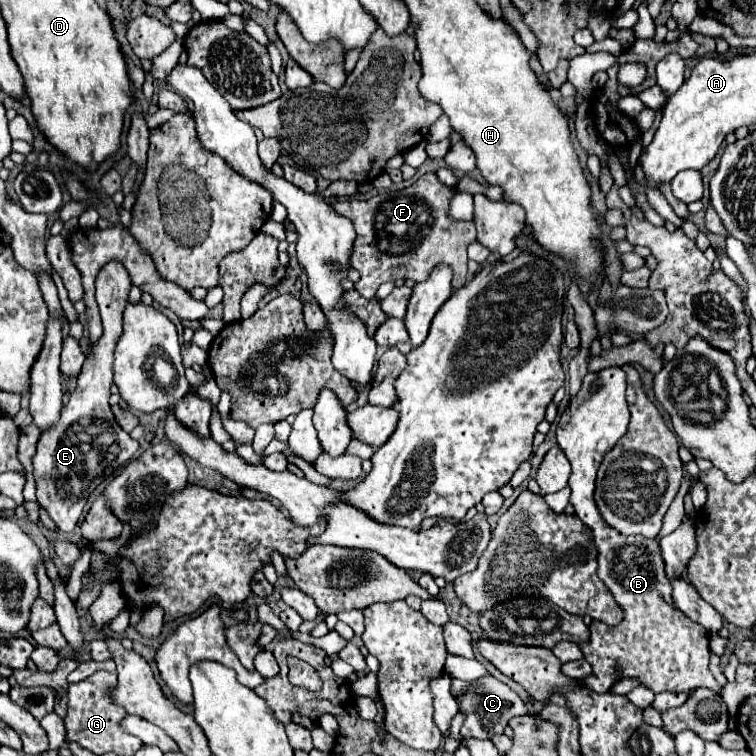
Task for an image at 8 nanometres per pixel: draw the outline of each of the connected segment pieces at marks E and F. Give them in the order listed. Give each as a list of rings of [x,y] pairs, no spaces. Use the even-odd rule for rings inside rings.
[[[108,262],[100,270],[96,278],[96,302],[104,324],[104,334],[96,342],[92,358],[84,362],[78,386],[74,394],[70,394],[68,404],[62,408],[60,420],[40,436],[36,454],[32,458],[36,500],[48,510],[50,518],[62,532],[72,532],[76,528],[90,492],[102,480],[110,478],[114,470],[118,470],[130,458],[134,458],[134,454],[140,448],[140,442],[130,438],[130,434],[120,428],[108,402],[112,386],[112,362],[114,362],[112,352],[122,332],[122,312],[132,284],[126,272],[128,270],[124,270],[120,262]]]
[[[426,172],[422,178],[418,178],[408,188],[402,188],[402,190],[390,188],[390,190],[378,192],[376,196],[368,200],[338,200],[334,204],[334,210],[350,218],[356,230],[356,242],[352,246],[350,264],[352,268],[360,272],[360,280],[354,282],[354,288],[360,296],[372,298],[378,286],[388,280],[394,280],[396,284],[400,284],[402,280],[422,282],[428,278],[430,268],[438,262],[446,262],[452,266],[454,270],[452,286],[454,288],[464,286],[464,282],[467,282],[467,248],[470,242],[476,242],[476,228],[474,228],[474,222],[452,222],[452,218],[448,218],[448,206],[450,206],[452,194],[456,194],[454,188],[444,186],[434,172]]]

